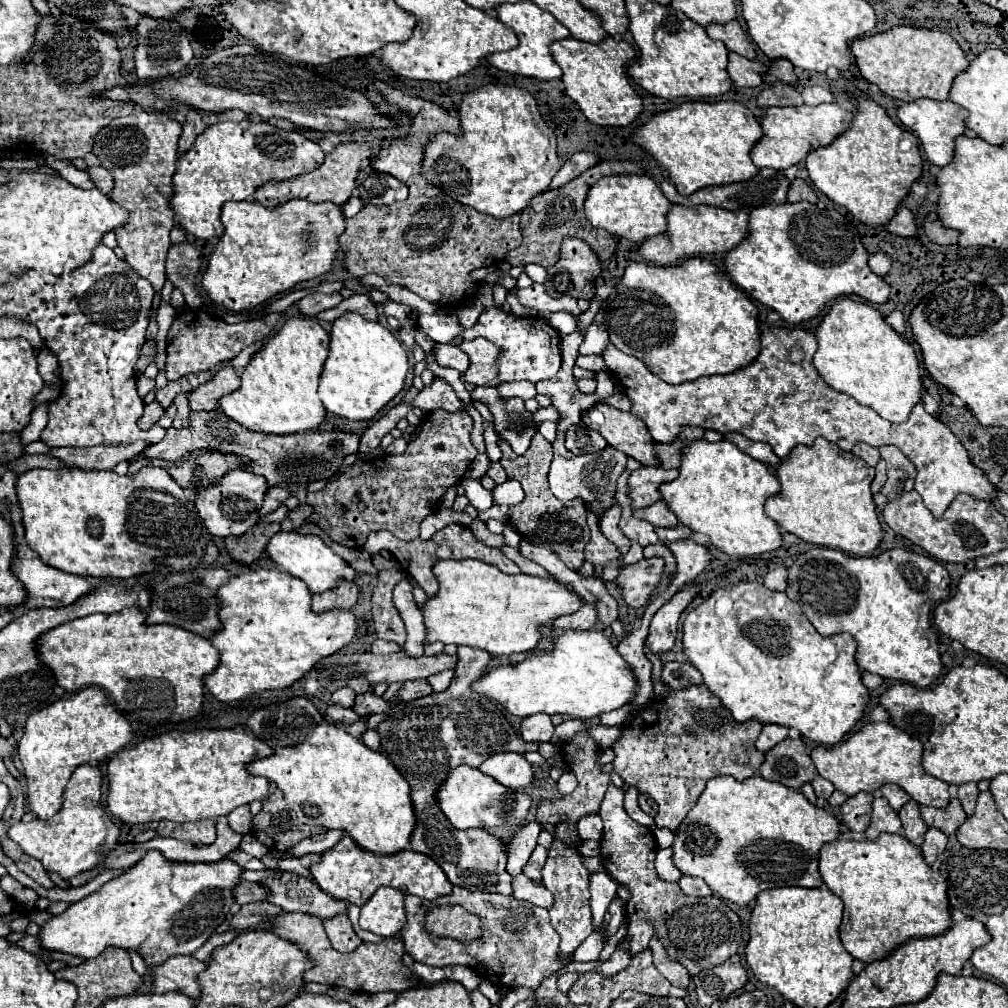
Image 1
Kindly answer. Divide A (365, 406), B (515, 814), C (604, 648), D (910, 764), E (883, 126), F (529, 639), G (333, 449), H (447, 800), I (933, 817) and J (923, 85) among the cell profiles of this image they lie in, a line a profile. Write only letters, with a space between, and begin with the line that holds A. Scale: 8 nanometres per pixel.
A
B H
C
D
E
F
G
I
J

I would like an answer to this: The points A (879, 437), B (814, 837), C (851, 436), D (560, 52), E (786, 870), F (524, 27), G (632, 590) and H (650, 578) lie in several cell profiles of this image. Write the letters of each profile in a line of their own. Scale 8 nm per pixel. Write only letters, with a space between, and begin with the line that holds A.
A C
B E
D
F
G H

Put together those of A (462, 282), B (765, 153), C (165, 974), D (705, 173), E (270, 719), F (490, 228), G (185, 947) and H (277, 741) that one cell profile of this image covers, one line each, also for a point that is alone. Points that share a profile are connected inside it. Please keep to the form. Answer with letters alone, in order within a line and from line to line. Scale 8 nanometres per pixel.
A F
B
C
D
E H
G

